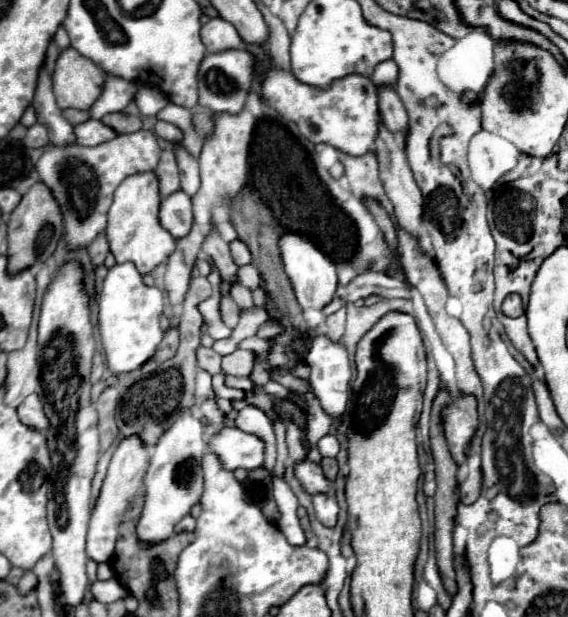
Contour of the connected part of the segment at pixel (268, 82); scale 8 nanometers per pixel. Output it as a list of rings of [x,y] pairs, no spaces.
[[[273,69],[263,81],[263,97],[281,117],[293,121],[301,135],[313,143],[327,143],[355,157],[375,151],[375,139],[383,119],[379,111],[379,91],[369,77],[347,75],[337,79],[329,89],[319,89],[299,83],[289,71]]]

